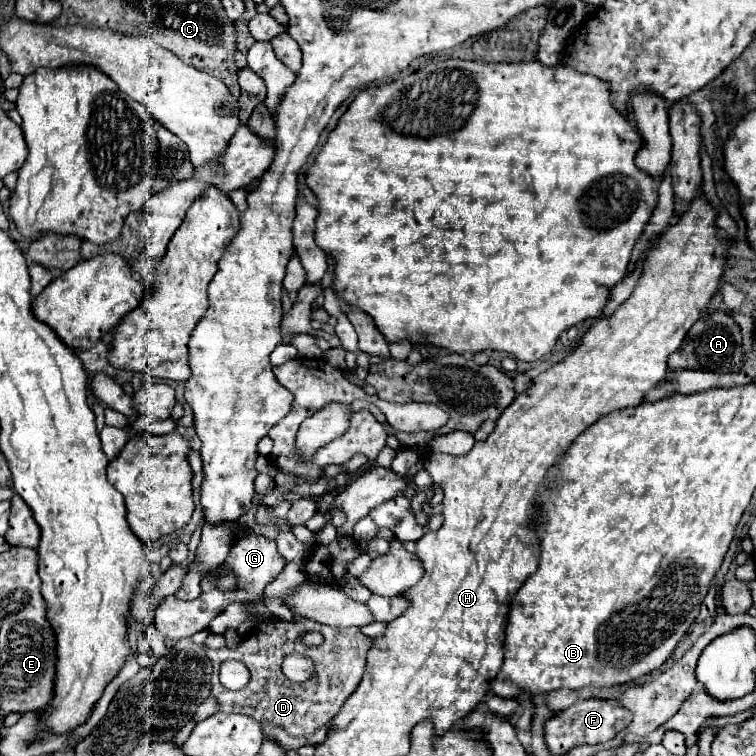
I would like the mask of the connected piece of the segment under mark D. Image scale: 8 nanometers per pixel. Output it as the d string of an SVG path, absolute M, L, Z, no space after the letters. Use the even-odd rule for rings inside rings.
M295 616L293 622L269 620L251 628L245 640L241 638L241 644L235 650L229 650L229 648L207 650L207 656L213 662L211 696L219 700L223 712L247 714L259 720L263 726L265 740L277 740L287 750L297 750L305 744L317 746L329 734L331 720L339 712L341 704L345 704L345 700L357 690L361 676L365 672L365 660L371 646L373 646L373 640L355 626L331 628L303 616ZM305 630L319 630L325 638L323 644L317 648L303 646L299 640L299 634L303 634ZM293 652L311 658L315 664L315 676L311 676L309 680L301 684L291 682L281 670L285 656ZM229 658L243 662L251 672L249 684L241 690L227 690L225 686L221 686L219 674L215 672L215 664L221 666Z

